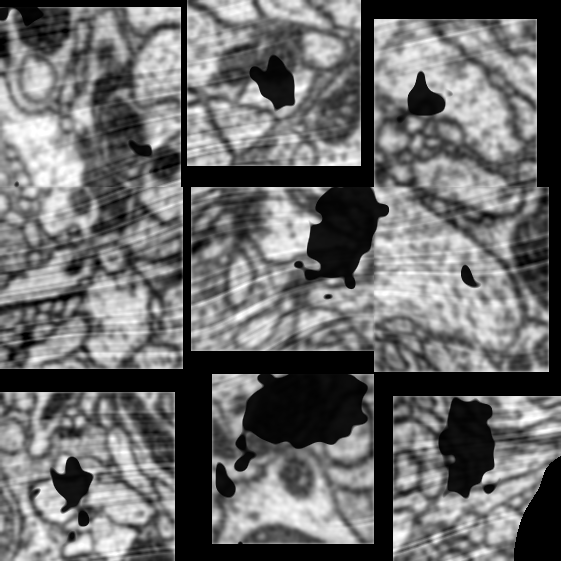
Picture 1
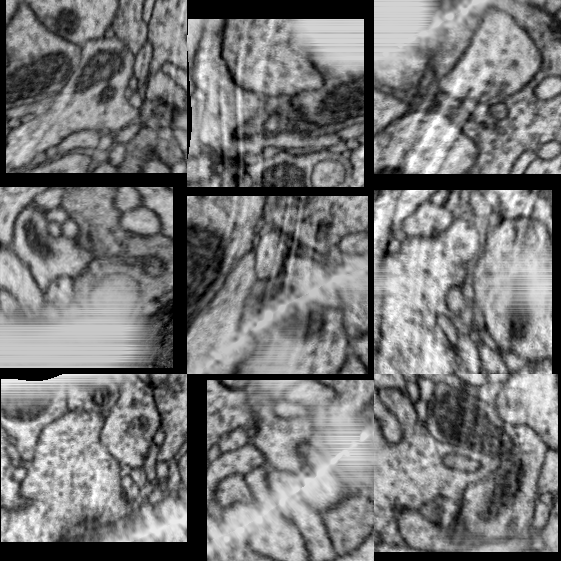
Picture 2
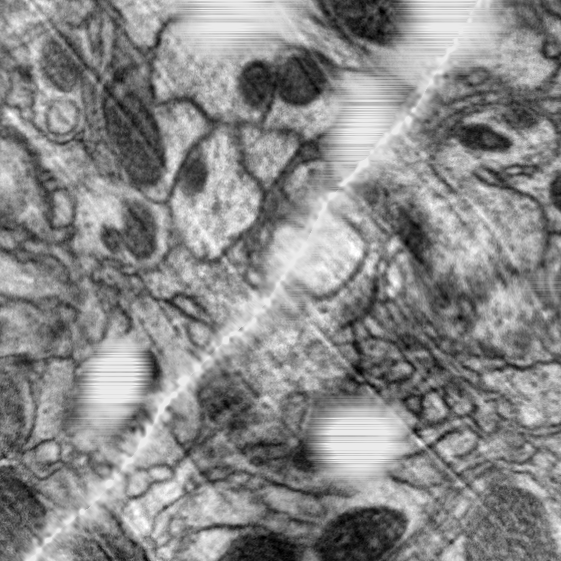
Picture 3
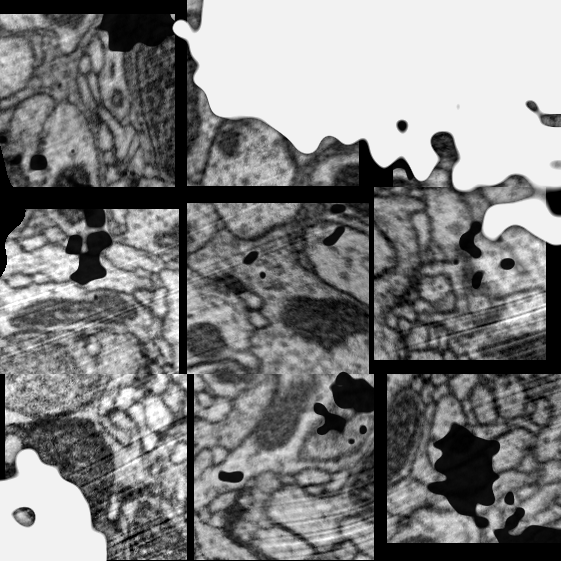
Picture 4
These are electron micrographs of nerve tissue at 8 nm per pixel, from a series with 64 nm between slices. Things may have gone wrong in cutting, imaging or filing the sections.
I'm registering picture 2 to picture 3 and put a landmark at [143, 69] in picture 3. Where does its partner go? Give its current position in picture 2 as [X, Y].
[280, 102]

